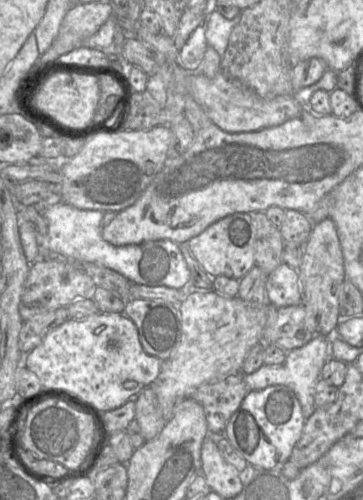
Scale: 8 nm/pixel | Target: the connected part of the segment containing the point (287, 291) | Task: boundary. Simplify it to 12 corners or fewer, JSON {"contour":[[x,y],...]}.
{"contour":[[281,262],[268,276],[269,304],[301,303],[297,269]]}

